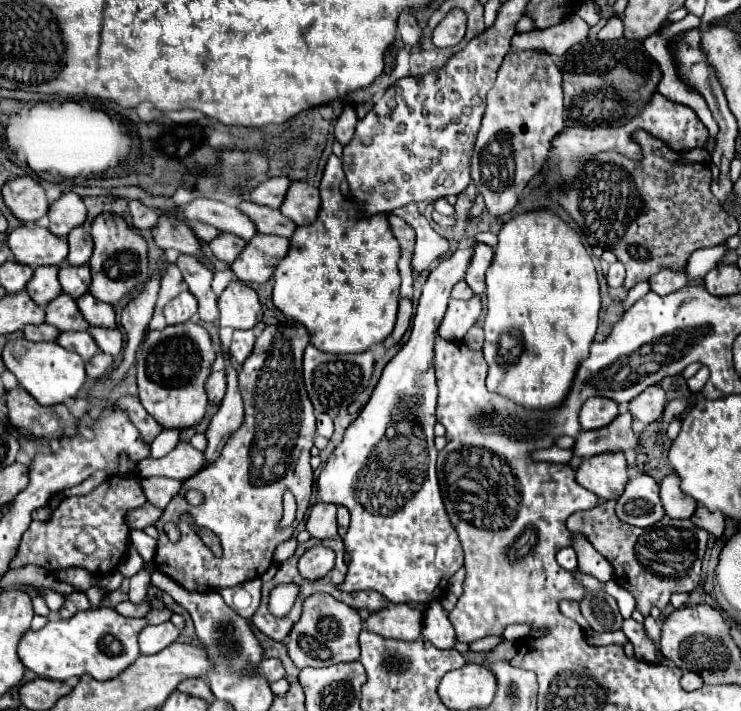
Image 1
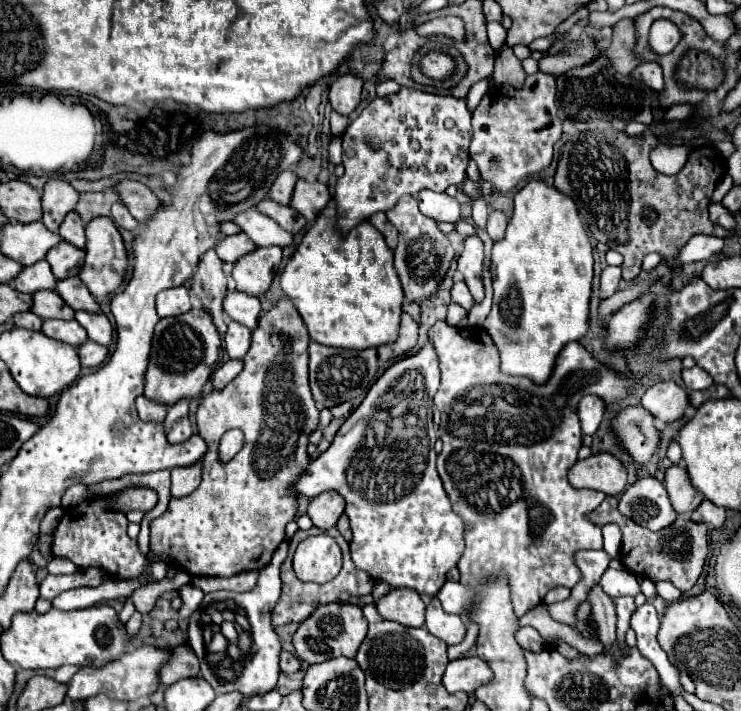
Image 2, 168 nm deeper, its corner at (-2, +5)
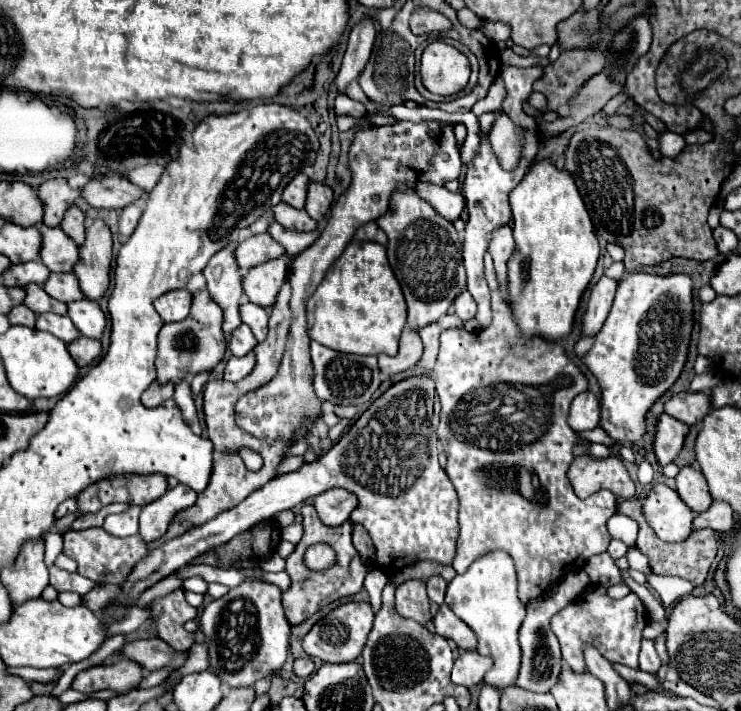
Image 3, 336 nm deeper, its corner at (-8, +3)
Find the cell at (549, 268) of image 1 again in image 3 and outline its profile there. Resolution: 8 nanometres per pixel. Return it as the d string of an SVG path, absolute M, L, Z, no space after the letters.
M543 159L531 165L521 183L509 193L509 205L513 211L515 251L507 263L509 267L507 303L523 335L527 337L539 335L557 341L571 333L579 299L587 289L595 271L599 259L599 241L595 235L595 227L589 219L589 213L579 195L579 189L575 187L573 177L567 171L557 169L551 159Z

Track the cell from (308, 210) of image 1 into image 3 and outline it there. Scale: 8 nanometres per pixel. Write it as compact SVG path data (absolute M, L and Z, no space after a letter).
M309 183L305 211L307 211L315 221L325 219L325 215L327 215L329 209L331 209L331 203L333 203L333 189L331 189L329 185Z

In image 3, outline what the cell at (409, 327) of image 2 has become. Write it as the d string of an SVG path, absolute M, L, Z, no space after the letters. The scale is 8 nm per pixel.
M407 327L401 333L401 341L399 341L399 353L395 357L387 357L387 355L379 355L379 369L385 375L395 375L401 371L411 369L423 353L423 345L421 345L421 337L417 331L409 331Z

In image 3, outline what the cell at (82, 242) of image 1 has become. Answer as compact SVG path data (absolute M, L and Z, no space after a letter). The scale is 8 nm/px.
M71 205L67 209L67 215L63 217L63 223L59 225L77 245L81 245L85 241L85 223L83 223L85 215L77 205Z

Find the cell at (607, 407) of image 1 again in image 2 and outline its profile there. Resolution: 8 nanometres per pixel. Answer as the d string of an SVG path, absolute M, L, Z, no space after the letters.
M587 395L579 401L577 407L577 415L581 419L581 429L585 435L593 435L597 431L597 427L603 421L605 415L605 403L601 397L597 395Z

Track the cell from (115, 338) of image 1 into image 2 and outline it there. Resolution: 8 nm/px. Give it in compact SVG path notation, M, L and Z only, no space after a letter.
M77 311L75 319L87 329L91 341L95 341L99 345L109 345L113 341L113 325L105 315Z

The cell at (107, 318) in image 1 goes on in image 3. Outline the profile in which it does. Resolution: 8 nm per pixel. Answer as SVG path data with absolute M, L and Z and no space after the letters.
M51 273L47 283L43 285L43 289L47 295L51 295L53 299L63 301L63 303L71 303L71 301L77 301L83 297L83 293L79 291L77 277L73 273L67 273L67 275Z

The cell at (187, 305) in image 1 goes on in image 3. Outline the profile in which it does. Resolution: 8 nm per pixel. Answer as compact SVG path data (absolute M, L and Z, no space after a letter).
M175 289L175 291L167 291L161 297L157 297L153 301L155 311L161 315L161 319L165 323L171 321L183 321L189 315L189 307L191 307L191 293L187 289Z

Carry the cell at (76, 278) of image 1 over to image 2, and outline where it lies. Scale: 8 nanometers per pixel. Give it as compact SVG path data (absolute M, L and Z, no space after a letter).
M61 241L57 247L53 247L47 253L47 261L57 279L73 277L73 275L79 275L81 265L85 263L85 251L73 247L67 241Z

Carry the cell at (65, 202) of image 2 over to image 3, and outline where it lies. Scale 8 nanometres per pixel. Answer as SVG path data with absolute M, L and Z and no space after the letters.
M61 177L57 179L49 179L45 183L39 185L39 191L37 191L41 203L43 203L43 223L47 227L57 227L67 211L67 207L79 197L79 191L71 189L69 183Z

